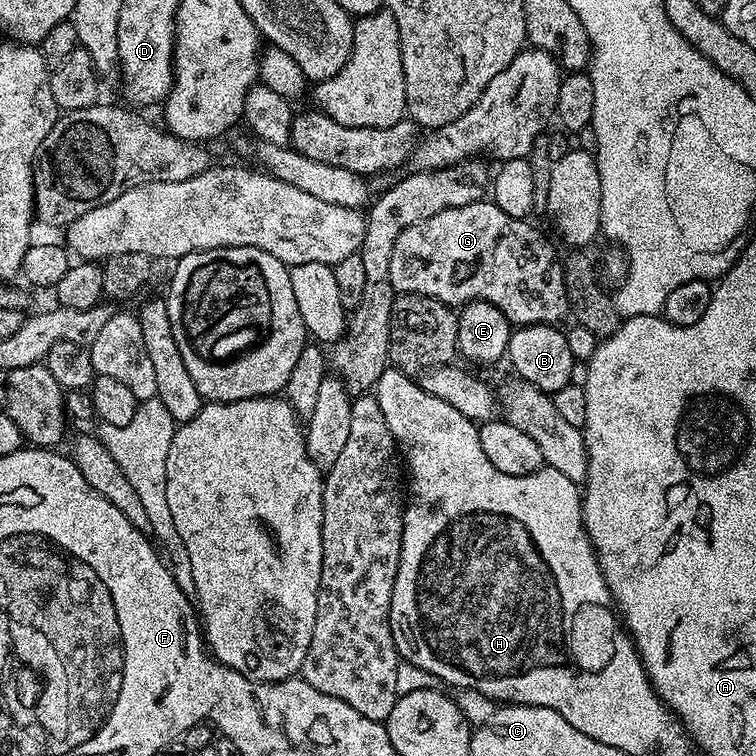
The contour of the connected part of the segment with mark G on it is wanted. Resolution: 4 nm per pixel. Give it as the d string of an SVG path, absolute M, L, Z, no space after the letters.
M485 198L466 206L442 210L438 214L434 214L434 218L426 218L414 226L406 226L406 230L402 230L402 234L398 234L398 242L394 242L394 254L390 254L390 282L393 293L429 296L449 306L463 306L471 304L473 300L485 300L498 306L498 310L502 310L502 314L506 314L506 318L513 326L526 324L559 325L560 319L566 314L569 315L570 312L566 298L566 286L564 285L564 265L561 257L559 255L556 257L555 246L534 225L528 223L532 222L527 219L510 218L510 214L502 214L502 210L498 210L498 206L492 203L491 199Z

